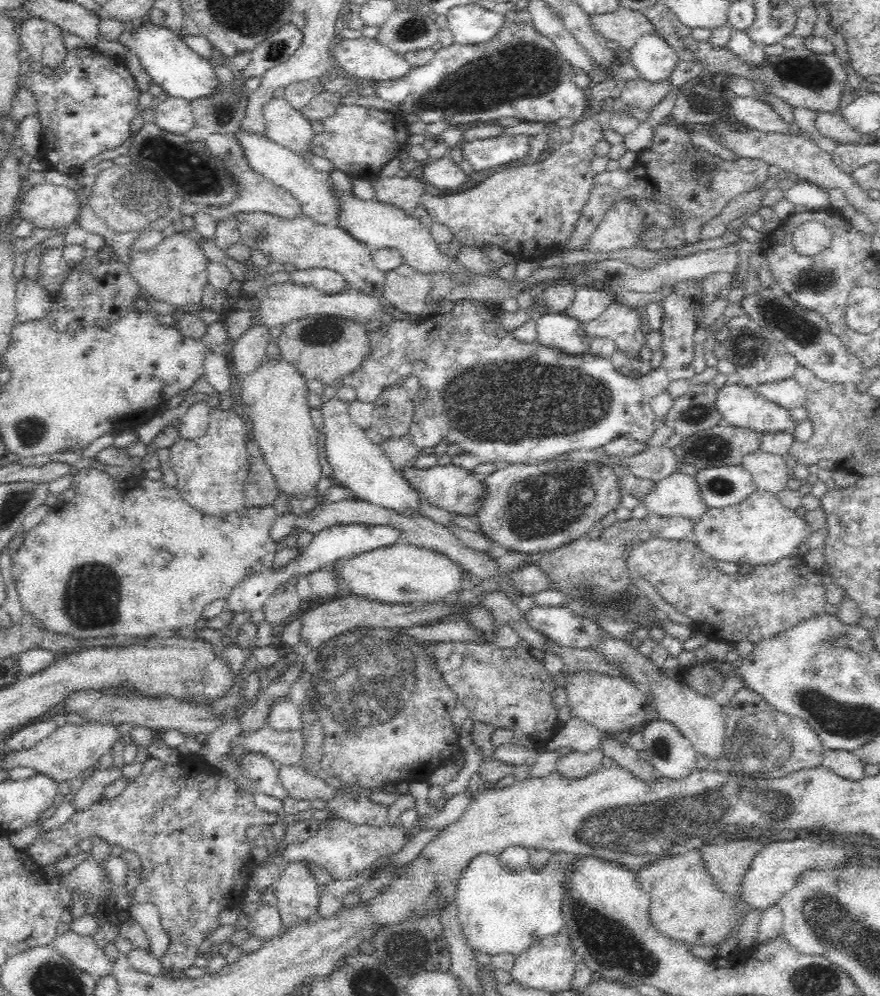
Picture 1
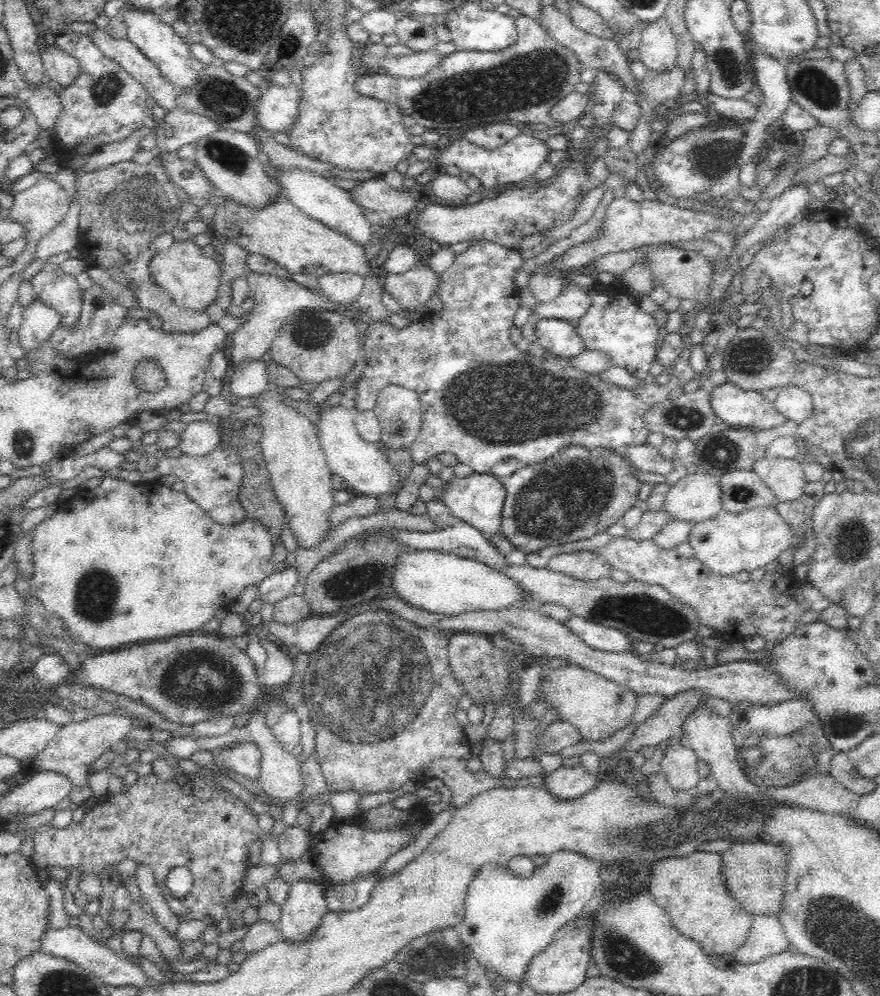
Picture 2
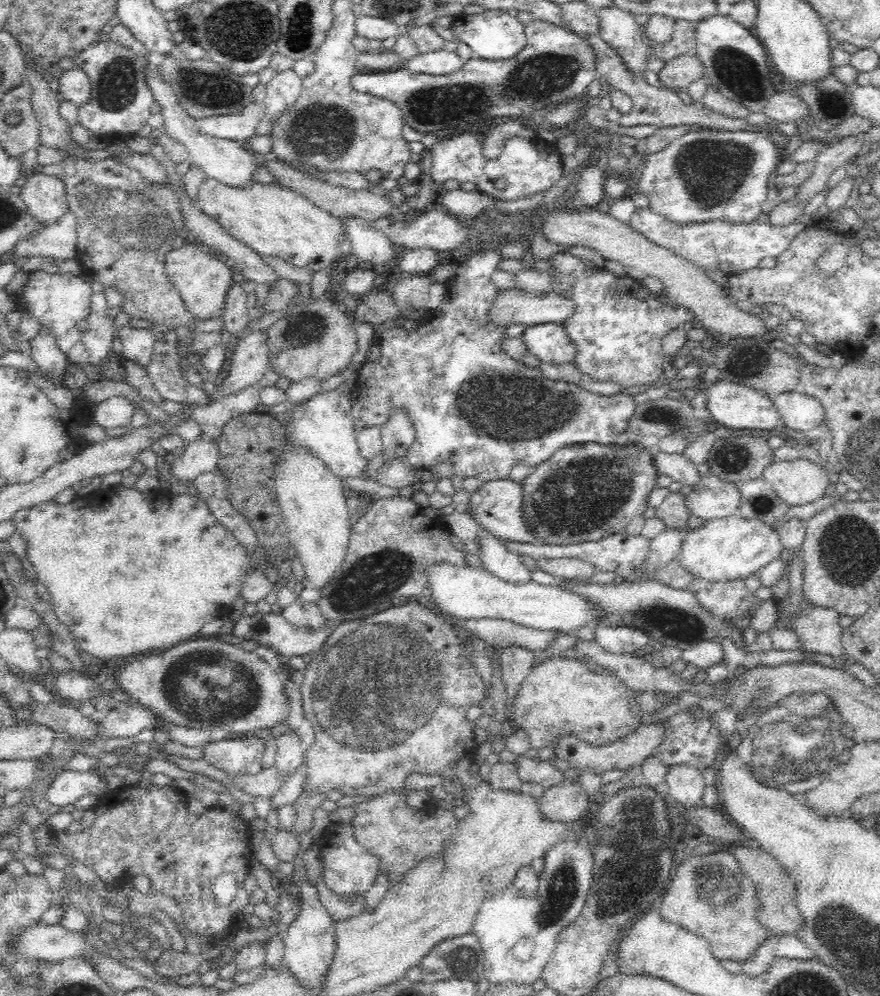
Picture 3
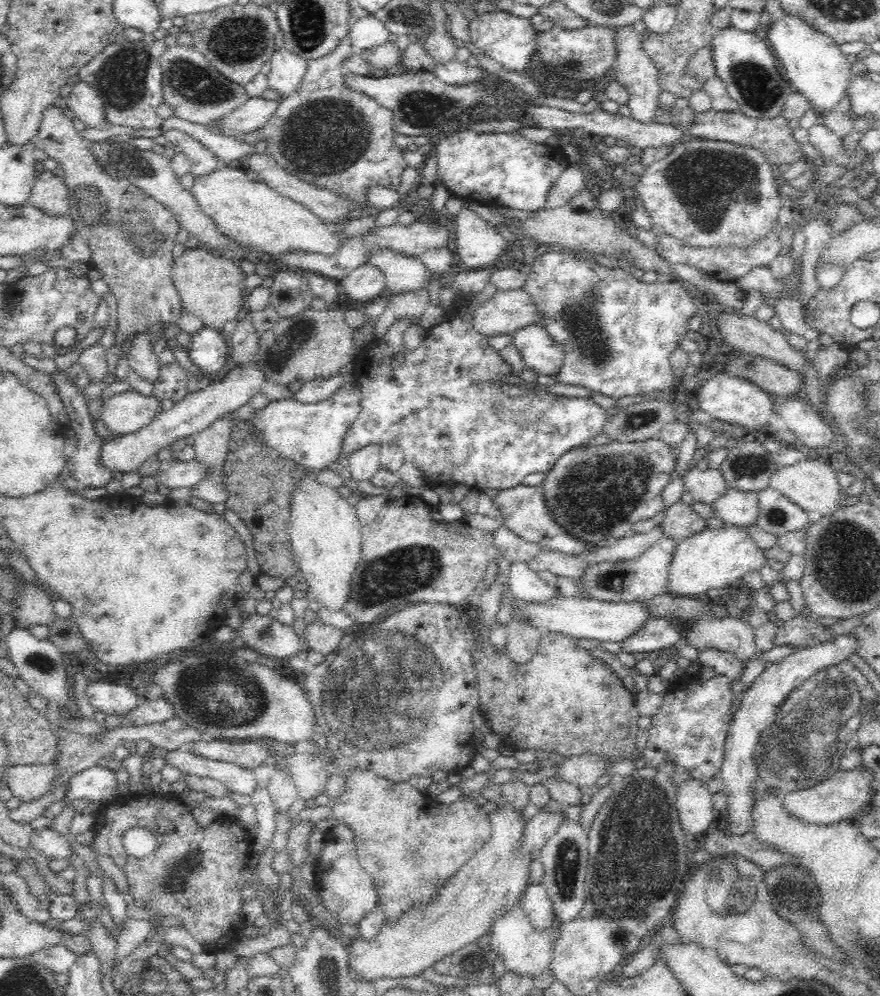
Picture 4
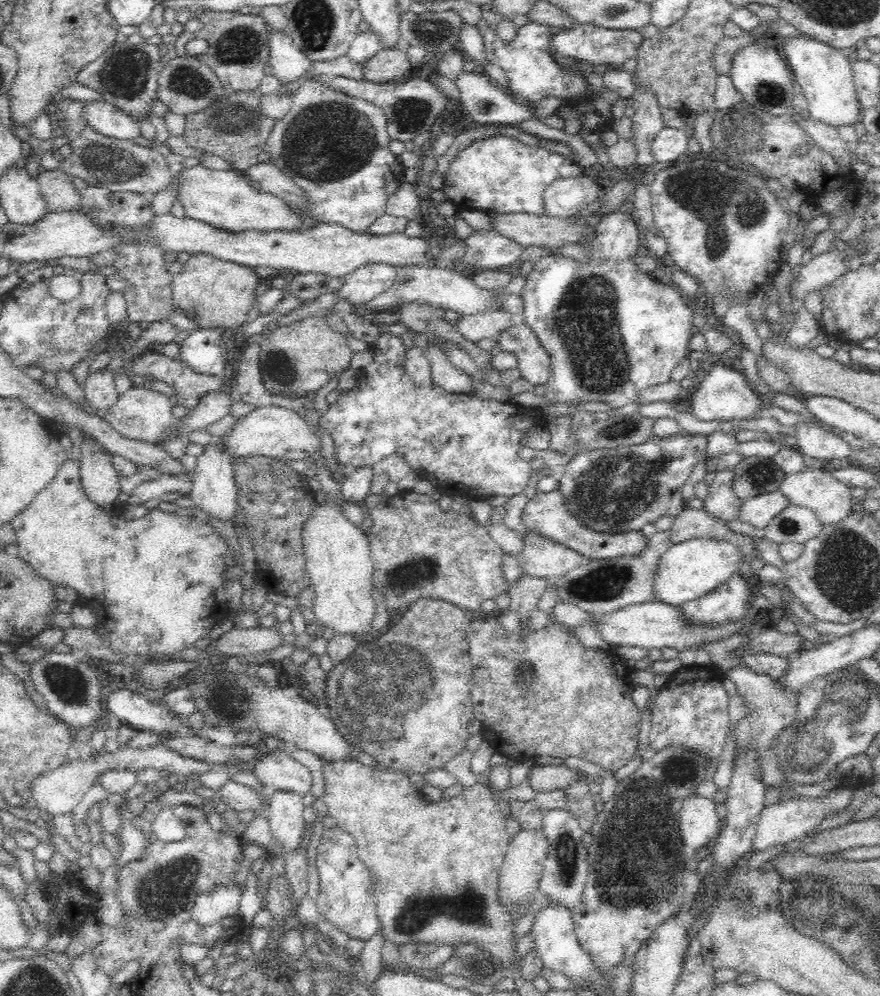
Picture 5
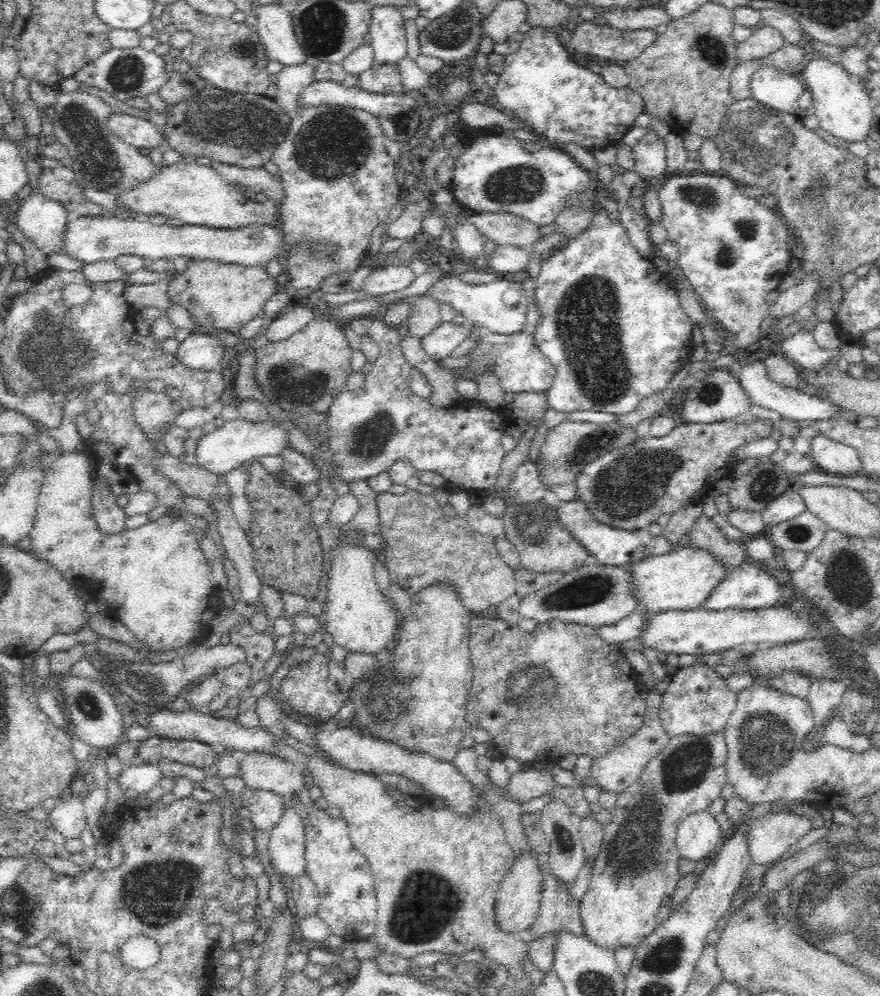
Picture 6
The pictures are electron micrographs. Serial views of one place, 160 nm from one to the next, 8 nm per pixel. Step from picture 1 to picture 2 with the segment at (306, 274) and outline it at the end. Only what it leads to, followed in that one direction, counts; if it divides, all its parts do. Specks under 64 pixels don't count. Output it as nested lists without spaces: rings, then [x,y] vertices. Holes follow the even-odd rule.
[[[346,272],[324,274],[318,278],[318,286],[327,299],[340,304],[352,304],[364,288],[364,279],[360,274]]]

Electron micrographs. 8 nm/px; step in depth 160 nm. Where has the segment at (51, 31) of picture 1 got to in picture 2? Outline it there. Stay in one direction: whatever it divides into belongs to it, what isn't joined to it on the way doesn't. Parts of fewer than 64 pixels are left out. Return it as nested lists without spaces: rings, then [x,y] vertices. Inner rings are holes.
[[[37,42],[41,63],[47,79],[56,81],[60,85],[69,85],[79,73],[79,64],[76,57],[64,52],[64,49],[55,44]]]

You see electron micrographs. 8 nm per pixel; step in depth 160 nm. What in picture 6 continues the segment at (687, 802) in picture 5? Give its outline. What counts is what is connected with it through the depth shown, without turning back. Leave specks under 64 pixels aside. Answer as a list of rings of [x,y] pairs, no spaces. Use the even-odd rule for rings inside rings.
[[[708,809],[690,813],[681,820],[676,834],[680,858],[695,862],[704,859],[721,847],[723,834],[716,817]]]

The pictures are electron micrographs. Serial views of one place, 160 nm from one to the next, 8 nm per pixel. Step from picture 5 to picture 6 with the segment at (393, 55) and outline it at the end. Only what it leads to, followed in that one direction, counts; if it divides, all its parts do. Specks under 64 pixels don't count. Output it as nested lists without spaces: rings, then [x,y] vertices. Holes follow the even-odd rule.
[[[396,63],[377,64],[358,75],[359,86],[377,93],[404,93]]]

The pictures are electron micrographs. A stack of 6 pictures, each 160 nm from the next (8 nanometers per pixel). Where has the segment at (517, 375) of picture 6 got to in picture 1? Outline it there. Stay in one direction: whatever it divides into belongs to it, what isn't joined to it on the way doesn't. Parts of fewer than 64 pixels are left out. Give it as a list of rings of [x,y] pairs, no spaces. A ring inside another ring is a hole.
[[[549,312],[537,317],[537,341],[540,344],[574,357],[589,352],[592,338],[576,317],[566,312]]]

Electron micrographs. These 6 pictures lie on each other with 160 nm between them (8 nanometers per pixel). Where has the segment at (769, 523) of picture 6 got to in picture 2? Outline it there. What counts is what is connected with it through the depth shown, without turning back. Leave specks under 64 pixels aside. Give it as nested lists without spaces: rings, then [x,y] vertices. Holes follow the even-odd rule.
[[[686,473],[667,488],[662,511],[673,519],[693,525],[710,520],[722,511],[717,476],[710,473]]]

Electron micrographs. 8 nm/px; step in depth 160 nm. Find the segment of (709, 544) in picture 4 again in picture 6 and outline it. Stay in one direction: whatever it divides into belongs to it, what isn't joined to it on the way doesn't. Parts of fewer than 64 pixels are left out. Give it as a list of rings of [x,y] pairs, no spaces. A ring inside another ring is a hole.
[[[693,544],[668,551],[660,556],[648,556],[632,563],[632,583],[638,595],[639,609],[658,612],[664,609],[700,609],[710,593],[726,576],[726,564],[714,553]]]

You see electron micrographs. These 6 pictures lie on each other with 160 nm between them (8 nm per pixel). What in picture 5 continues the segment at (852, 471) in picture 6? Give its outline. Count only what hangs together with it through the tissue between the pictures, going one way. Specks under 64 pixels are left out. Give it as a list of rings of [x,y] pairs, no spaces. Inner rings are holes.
[[[800,423],[796,426],[794,436],[793,447],[801,455],[826,461],[852,457],[851,446],[830,430],[823,429],[820,423]]]

